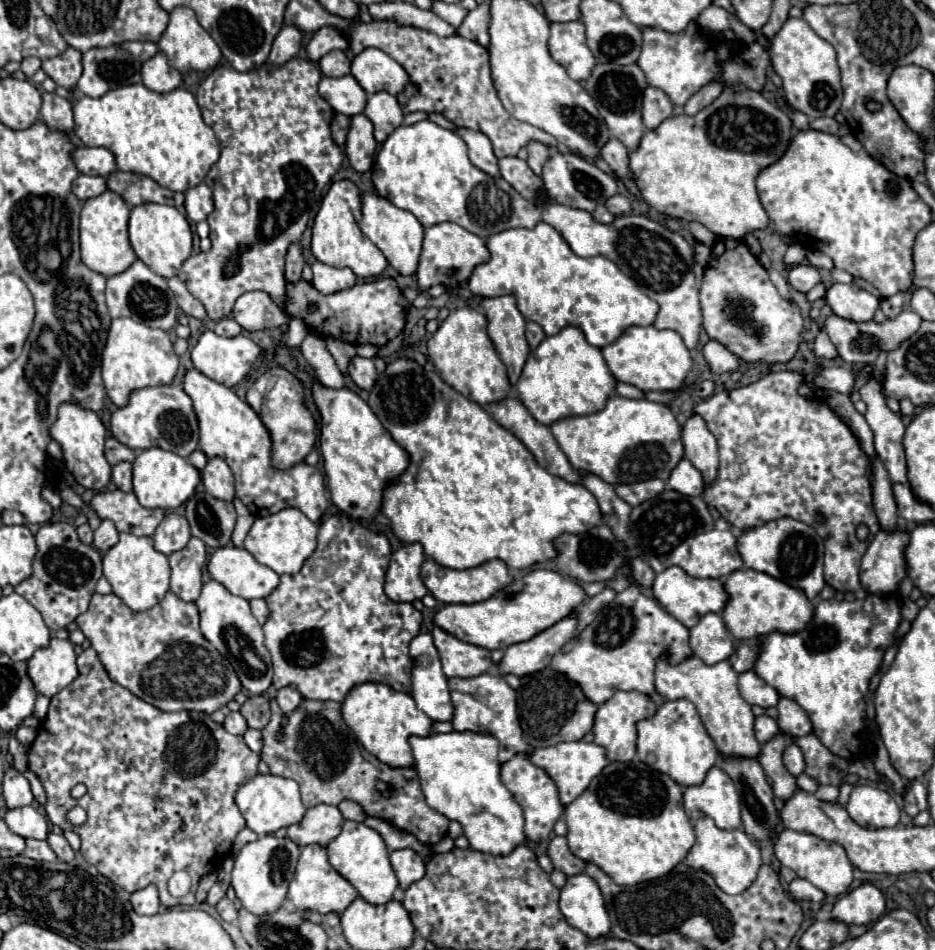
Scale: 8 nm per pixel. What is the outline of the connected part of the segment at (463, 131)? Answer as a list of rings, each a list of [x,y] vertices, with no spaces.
[[[459,128],[457,134],[465,140],[467,148],[469,148],[469,160],[483,172],[487,172],[489,176],[497,176],[499,168],[497,168],[497,156],[493,154],[491,142],[483,132],[475,132],[469,128]]]

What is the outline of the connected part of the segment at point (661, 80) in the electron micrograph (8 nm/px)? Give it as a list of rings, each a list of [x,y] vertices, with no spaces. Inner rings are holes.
[[[695,22],[679,34],[669,34],[657,28],[643,28],[643,50],[637,64],[645,72],[647,84],[661,88],[677,106],[683,106],[691,94],[695,94],[723,70],[717,60],[713,66],[713,46],[697,36]]]

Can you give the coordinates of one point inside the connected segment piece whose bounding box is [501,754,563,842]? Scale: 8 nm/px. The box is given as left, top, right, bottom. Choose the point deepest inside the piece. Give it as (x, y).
(535, 792)

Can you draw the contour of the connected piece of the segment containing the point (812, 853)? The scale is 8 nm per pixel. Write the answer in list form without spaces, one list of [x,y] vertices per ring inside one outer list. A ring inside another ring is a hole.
[[[783,830],[775,842],[775,854],[783,866],[795,870],[799,878],[809,880],[819,890],[823,890],[829,898],[837,898],[849,892],[849,886],[853,882],[853,864],[849,864],[847,852],[839,844],[821,840],[819,836],[813,836],[809,832]]]

